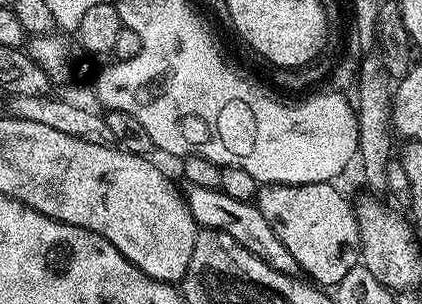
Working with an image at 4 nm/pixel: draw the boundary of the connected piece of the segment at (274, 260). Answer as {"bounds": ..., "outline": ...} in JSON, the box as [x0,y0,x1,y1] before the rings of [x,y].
{"bounds":[186,186,299,275],"outline":[[[188,186],[186,190],[187,208],[200,228],[229,233],[229,237],[233,237],[233,241],[237,241],[245,249],[249,249],[249,253],[253,253],[258,259],[265,261],[265,265],[269,265],[269,269],[277,269],[277,273],[295,275],[299,271],[293,253],[289,253],[289,249],[285,249],[285,245],[281,245],[281,237],[277,237],[277,233],[273,233],[273,225],[269,225],[265,213],[261,213],[261,209],[254,202],[237,201],[237,197],[229,197],[214,187]]]}

